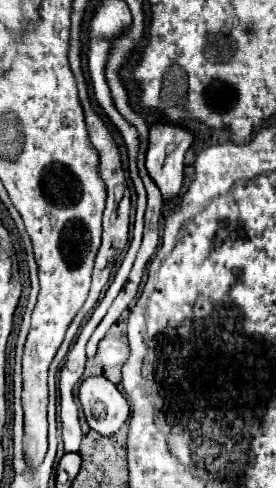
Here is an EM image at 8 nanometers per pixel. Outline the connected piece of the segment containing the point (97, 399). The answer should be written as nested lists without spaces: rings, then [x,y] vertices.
[[[90,376],[80,384],[80,404],[88,426],[102,436],[112,436],[130,414],[126,398],[104,376]]]

